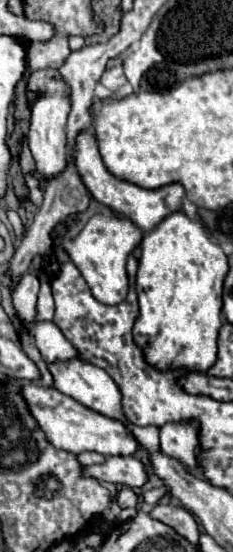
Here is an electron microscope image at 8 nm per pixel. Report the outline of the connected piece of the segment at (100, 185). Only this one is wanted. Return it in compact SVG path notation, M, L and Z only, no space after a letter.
M81 133L77 137L77 149L75 149L75 163L77 163L77 169L79 169L79 175L83 177L83 183L87 185L87 189L91 191L91 195L107 205L109 209L113 209L115 213L131 219L139 229L143 231L151 231L153 227L157 227L167 215L175 213L175 211L181 211L183 209L183 187L179 183L173 183L173 185L167 185L167 187L161 187L161 189L155 189L155 191L149 191L149 189L141 189L137 185L131 185L127 181L121 181L117 177L113 177L105 165L103 165L103 159L99 155L99 149L97 149L97 141L91 133Z

